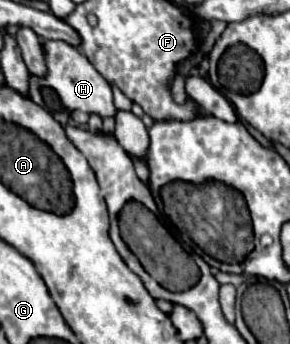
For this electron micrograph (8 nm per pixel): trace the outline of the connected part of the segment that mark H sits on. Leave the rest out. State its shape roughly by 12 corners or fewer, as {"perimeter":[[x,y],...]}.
{"perimeter":[[44,40],[46,76],[66,112],[114,116],[110,84],[66,42]]}

